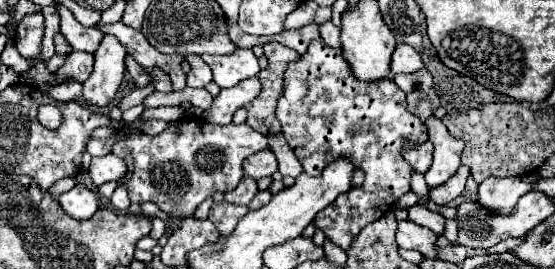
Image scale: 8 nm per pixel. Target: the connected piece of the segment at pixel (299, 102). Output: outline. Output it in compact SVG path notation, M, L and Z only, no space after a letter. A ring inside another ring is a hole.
M323 38L313 40L309 44L307 52L289 64L285 70L285 88L283 94L277 102L277 118L283 126L283 134L303 164L305 172L309 176L321 176L323 168L331 164L333 160L339 158L349 158L353 166L361 168L365 172L365 180L359 187L352 187L347 193L344 193L329 205L321 216L315 218L315 228L323 230L323 234L347 250L355 236L365 228L369 222L381 218L385 212L391 210L391 206L409 192L409 180L411 180L411 168L409 162L403 158L403 146L405 142L411 142L413 146L423 144L427 140L427 128L417 116L413 116L407 110L405 102L405 92L393 84L393 80L375 80L375 82L361 82L353 76L353 70L349 68L349 62L343 58L341 48L331 48L323 42Z

